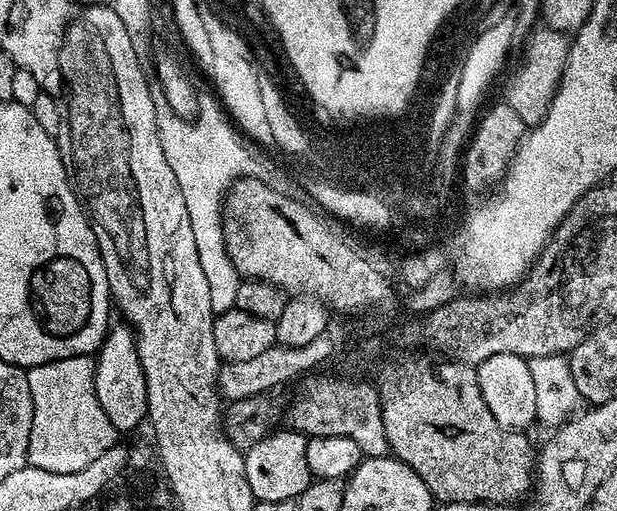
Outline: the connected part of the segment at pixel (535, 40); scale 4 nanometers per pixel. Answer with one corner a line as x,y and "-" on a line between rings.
537,26
528,35
523,44
524,60
520,68
508,79
508,88
503,98
510,109
522,117
525,125
535,125
544,120
548,105
556,96
556,86
560,83
560,75
564,71
564,62
568,56
570,43
565,32
556,31
553,27

